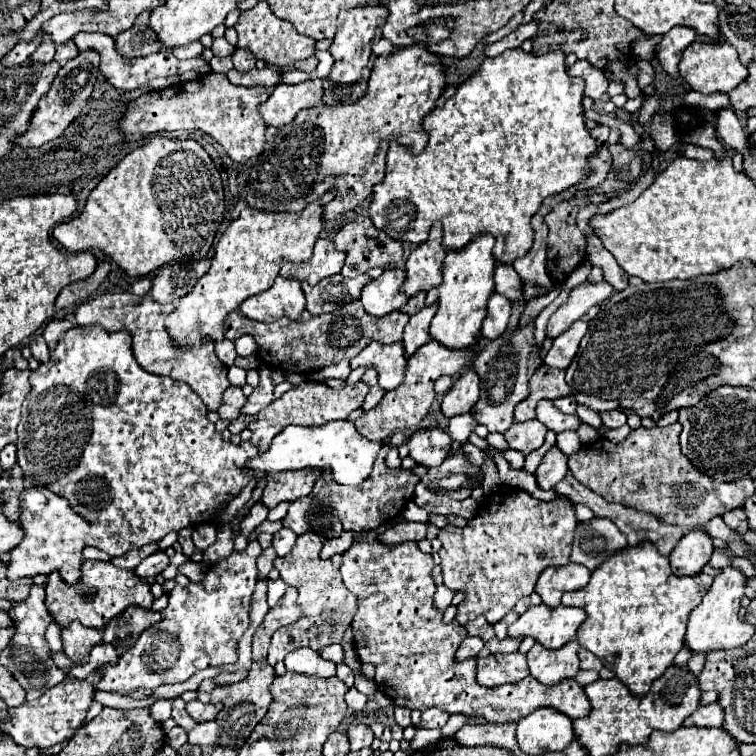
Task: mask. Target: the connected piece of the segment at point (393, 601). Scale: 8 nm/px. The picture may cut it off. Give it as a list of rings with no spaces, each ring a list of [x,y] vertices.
[[[366,531],[360,541],[356,541],[342,557],[342,579],[344,585],[356,595],[358,599],[358,611],[352,621],[354,629],[354,645],[360,661],[372,663],[376,667],[376,685],[400,707],[408,709],[420,709],[426,711],[430,707],[438,707],[450,715],[462,713],[466,717],[484,717],[488,723],[518,723],[524,715],[530,715],[532,711],[540,707],[552,707],[560,713],[564,713],[570,719],[580,719],[588,715],[590,703],[584,695],[584,689],[574,679],[564,679],[562,683],[548,687],[540,681],[532,679],[528,675],[516,685],[500,685],[496,689],[488,689],[476,683],[476,659],[468,659],[462,663],[456,663],[456,649],[460,647],[462,639],[466,637],[466,629],[460,627],[456,621],[444,625],[442,613],[434,609],[432,597],[436,591],[434,579],[432,579],[432,555],[422,553],[414,541],[402,543],[402,545],[382,545],[376,539],[376,531]]]

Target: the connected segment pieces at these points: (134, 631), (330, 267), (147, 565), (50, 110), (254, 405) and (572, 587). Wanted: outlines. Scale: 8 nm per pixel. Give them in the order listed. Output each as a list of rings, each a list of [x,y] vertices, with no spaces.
[[[132,605],[104,627],[102,641],[114,645],[118,655],[122,655],[128,647],[132,647],[132,643],[136,643],[140,631],[146,631],[148,627],[160,623],[160,619],[162,619],[160,613]]]
[[[318,239],[314,245],[312,259],[306,263],[284,263],[280,269],[282,277],[308,281],[310,285],[316,285],[324,277],[330,277],[334,273],[340,273],[344,265],[344,253],[334,249],[334,243],[330,239]]]
[[[156,551],[156,553],[152,553],[150,557],[146,557],[146,559],[134,569],[134,575],[140,577],[140,579],[144,579],[144,577],[156,577],[156,575],[160,575],[160,573],[168,567],[168,563],[170,563],[168,555],[166,555],[164,551]]]
[[[84,51],[78,57],[74,57],[72,61],[68,61],[58,71],[56,79],[52,81],[50,91],[36,105],[36,111],[32,113],[32,119],[30,119],[30,125],[28,125],[28,131],[24,135],[18,135],[16,139],[12,139],[12,143],[26,149],[26,147],[42,147],[44,143],[58,139],[66,131],[66,127],[84,109],[84,105],[86,105],[86,101],[88,101],[88,97],[94,89],[94,83],[98,79],[98,63],[100,63],[100,57],[98,57],[96,51]]]
[[[260,367],[260,385],[248,397],[246,405],[242,407],[242,415],[256,415],[274,401],[274,383],[270,375],[272,375],[270,367]]]
[[[568,563],[564,567],[548,567],[540,573],[536,583],[536,593],[542,597],[542,603],[548,607],[558,607],[560,597],[566,591],[578,591],[586,587],[590,581],[590,571],[586,567],[578,567],[576,563]]]

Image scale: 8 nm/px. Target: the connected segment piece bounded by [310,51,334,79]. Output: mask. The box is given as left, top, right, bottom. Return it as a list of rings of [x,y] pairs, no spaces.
[[[318,51],[318,67],[310,73],[310,77],[326,77],[334,65],[334,59],[328,51]]]

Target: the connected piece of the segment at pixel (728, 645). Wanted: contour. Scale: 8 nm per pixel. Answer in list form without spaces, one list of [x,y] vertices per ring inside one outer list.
[[[726,567],[718,577],[714,577],[712,587],[704,595],[702,603],[690,613],[688,631],[686,631],[686,647],[692,653],[710,653],[716,649],[736,649],[748,643],[748,639],[754,635],[754,627],[744,623],[738,617],[740,609],[740,597],[744,595],[746,577],[736,567]]]

